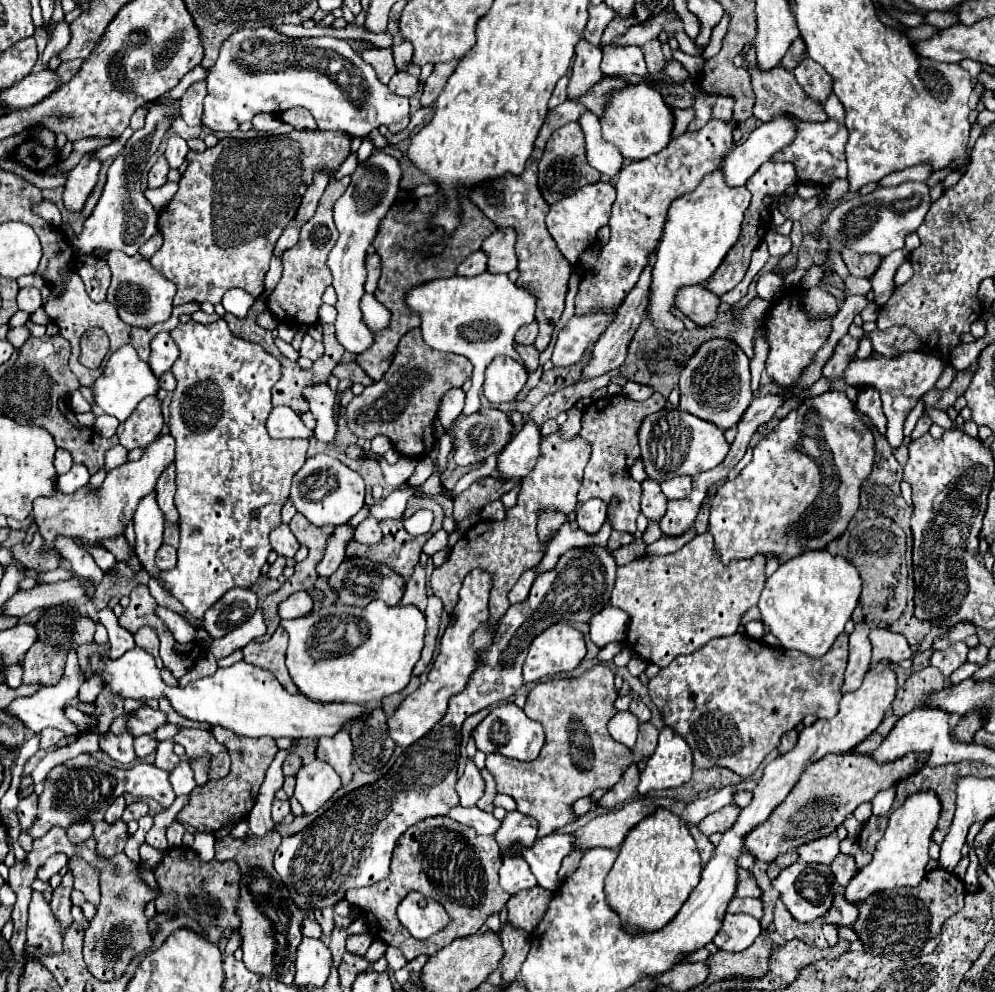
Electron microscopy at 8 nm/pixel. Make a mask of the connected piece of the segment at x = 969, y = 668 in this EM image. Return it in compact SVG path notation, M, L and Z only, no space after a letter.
M966 661L955 671L955 673L951 673L951 677L949 677L949 681L951 683L955 683L955 681L963 681L965 679L971 678L972 675L979 669L977 664Z

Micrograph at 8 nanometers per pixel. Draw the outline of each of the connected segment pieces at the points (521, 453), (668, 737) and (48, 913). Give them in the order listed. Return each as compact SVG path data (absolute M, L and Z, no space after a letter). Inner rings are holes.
M527 419L521 431L505 445L499 455L497 471L503 479L521 479L525 477L537 463L541 449L541 427Z
M663 727L659 733L659 745L641 773L639 795L679 787L691 779L691 769L693 755L689 745L671 727Z
M41 891L33 893L33 899L29 905L27 943L39 945L45 953L53 953L61 949L61 937L59 937L55 911L51 909L51 903L45 899Z

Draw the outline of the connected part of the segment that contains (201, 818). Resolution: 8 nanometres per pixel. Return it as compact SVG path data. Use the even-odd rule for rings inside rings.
M213 727L213 735L219 743L223 743L229 749L231 771L223 779L207 781L205 785L195 787L189 795L187 805L183 807L183 821L193 825L197 831L207 831L207 833L215 833L227 821L241 819L251 811L251 807L255 805L259 785L265 779L265 771L279 751L276 741L270 737L243 737L231 733L223 727Z

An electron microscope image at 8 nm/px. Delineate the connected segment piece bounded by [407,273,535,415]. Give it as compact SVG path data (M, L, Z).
M481 273L475 277L455 275L449 279L433 279L415 285L407 293L407 307L415 315L419 315L423 341L429 347L465 355L473 363L473 385L467 391L463 409L465 415L481 407L479 393L483 387L483 373L497 355L509 355L523 364L519 354L513 349L513 337L521 325L535 321L535 297L511 283L503 273Z

